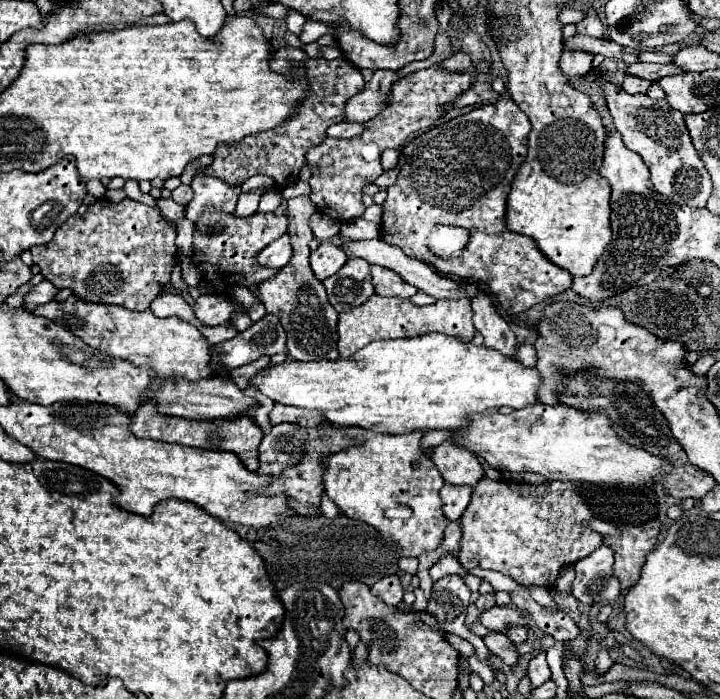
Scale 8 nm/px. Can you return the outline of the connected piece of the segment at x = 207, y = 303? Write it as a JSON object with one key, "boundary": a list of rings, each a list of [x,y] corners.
{"boundary":[[[201,295],[193,303],[193,313],[203,325],[215,327],[215,325],[223,325],[231,319],[233,303],[219,295]]]}

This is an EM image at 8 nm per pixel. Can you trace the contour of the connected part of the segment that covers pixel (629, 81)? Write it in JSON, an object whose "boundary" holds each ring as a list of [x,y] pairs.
{"boundary":[[[627,75],[625,77],[625,83],[623,83],[623,89],[631,95],[639,95],[639,93],[647,93],[651,87],[651,81],[647,79],[639,79],[639,77],[633,77],[633,75]]]}

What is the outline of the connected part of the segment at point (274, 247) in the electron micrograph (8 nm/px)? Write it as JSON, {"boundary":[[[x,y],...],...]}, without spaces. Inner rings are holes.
{"boundary":[[[285,233],[283,237],[275,239],[273,243],[269,243],[261,253],[259,253],[259,263],[265,267],[275,267],[281,269],[285,263],[289,263],[291,259],[291,243],[289,243],[289,235]]]}

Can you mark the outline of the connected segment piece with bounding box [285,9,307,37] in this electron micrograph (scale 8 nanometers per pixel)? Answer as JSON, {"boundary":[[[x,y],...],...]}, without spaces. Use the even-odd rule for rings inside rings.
{"boundary":[[[289,9],[289,15],[287,15],[287,27],[289,27],[289,31],[293,33],[293,35],[301,35],[301,31],[303,31],[303,25],[305,25],[305,17],[301,15],[301,13],[297,13],[297,11],[293,11],[293,9]]]}

